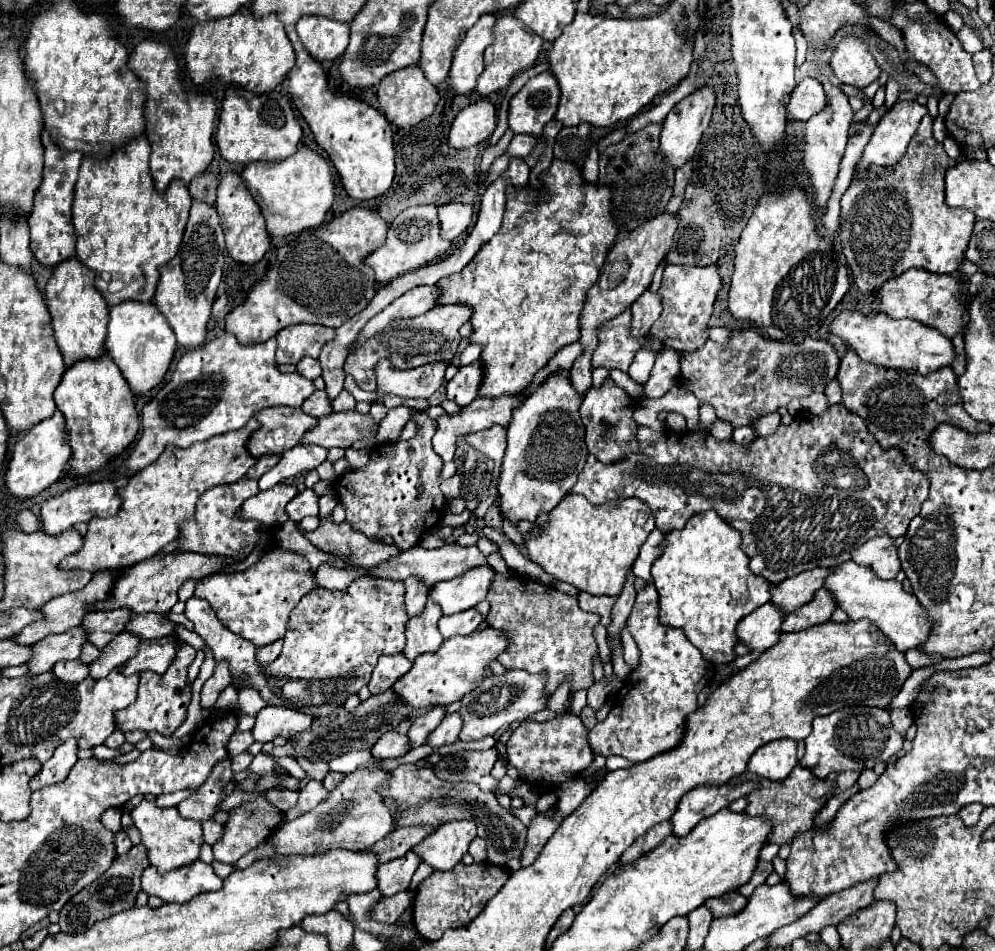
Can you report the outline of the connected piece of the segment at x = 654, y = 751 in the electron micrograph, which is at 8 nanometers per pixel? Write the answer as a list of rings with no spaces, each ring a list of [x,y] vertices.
[[[648,583],[638,591],[628,617],[628,631],[640,649],[640,665],[626,677],[608,717],[588,733],[590,749],[596,755],[620,755],[632,763],[642,763],[674,749],[684,737],[686,717],[698,709],[698,693],[712,677],[712,663],[704,661],[684,633],[664,629],[658,621],[658,609],[656,587]]]

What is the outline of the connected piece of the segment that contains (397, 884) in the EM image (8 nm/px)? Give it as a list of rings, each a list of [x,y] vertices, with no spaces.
[[[408,851],[404,857],[382,863],[378,867],[378,889],[382,891],[382,895],[394,895],[398,891],[406,891],[420,863],[422,859],[414,851]]]

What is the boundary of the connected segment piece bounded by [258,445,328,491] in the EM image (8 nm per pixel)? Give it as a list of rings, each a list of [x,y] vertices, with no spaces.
[[[296,445],[280,457],[280,463],[276,467],[272,467],[268,473],[264,473],[264,477],[258,481],[258,485],[264,491],[264,489],[274,487],[282,479],[292,479],[304,471],[312,471],[320,463],[326,461],[326,455],[328,455],[328,449],[324,449],[324,447]]]

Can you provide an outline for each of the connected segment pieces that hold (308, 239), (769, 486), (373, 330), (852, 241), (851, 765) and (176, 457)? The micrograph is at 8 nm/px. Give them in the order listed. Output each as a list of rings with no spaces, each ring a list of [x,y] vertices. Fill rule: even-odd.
[[[354,207],[342,213],[340,217],[334,217],[324,227],[316,227],[296,235],[292,241],[288,241],[284,247],[276,251],[276,265],[270,267],[268,273],[252,287],[246,301],[240,307],[236,307],[232,313],[228,313],[226,331],[238,337],[238,341],[244,345],[244,343],[264,343],[284,327],[296,323],[316,323],[334,329],[340,327],[350,317],[360,313],[376,293],[374,271],[368,265],[364,265],[364,259],[380,245],[384,245],[386,231],[388,225],[376,211],[370,211],[366,207]]]
[[[844,405],[828,407],[822,415],[798,413],[790,425],[780,425],[774,435],[756,437],[748,445],[740,445],[734,439],[718,441],[710,433],[652,431],[650,427],[638,427],[636,441],[640,453],[630,453],[616,463],[604,465],[590,455],[570,493],[584,495],[592,505],[636,497],[652,509],[656,529],[662,533],[684,527],[692,515],[712,509],[742,533],[742,549],[750,557],[752,573],[774,583],[804,569],[836,567],[850,559],[854,547],[876,535],[902,537],[928,495],[928,479],[912,471],[898,449],[884,451],[864,421]]]
[[[420,285],[420,287],[410,289],[408,293],[404,293],[396,301],[392,301],[392,305],[388,305],[380,315],[376,315],[368,321],[368,325],[360,333],[360,341],[356,341],[354,347],[358,347],[368,337],[374,337],[376,333],[380,333],[394,319],[416,317],[416,315],[430,311],[436,305],[438,297],[440,297],[438,285]]]
[[[926,115],[918,125],[916,135],[912,137],[908,151],[898,163],[882,169],[870,165],[870,171],[876,175],[874,181],[862,181],[862,179],[852,181],[848,191],[842,195],[840,253],[846,257],[846,263],[852,269],[854,283],[858,285],[860,291],[872,293],[880,289],[888,279],[898,277],[900,273],[912,267],[920,267],[930,273],[954,273],[962,265],[976,217],[968,209],[960,207],[952,209],[944,203],[944,173],[948,167],[954,165],[956,161],[950,159],[942,149],[942,143],[934,139],[932,119]]]
[[[846,707],[812,721],[812,733],[806,737],[806,755],[800,765],[812,769],[818,779],[826,779],[830,773],[872,769],[876,763],[890,759],[904,745],[904,739],[892,729],[886,709],[876,707]]]
[[[252,419],[248,425],[244,425],[244,429],[210,437],[200,445],[190,445],[186,449],[168,447],[154,463],[130,477],[128,485],[120,489],[120,497],[124,501],[116,517],[94,517],[94,521],[88,523],[90,529],[84,537],[84,547],[72,557],[66,557],[60,567],[96,573],[104,569],[120,569],[124,565],[128,567],[136,561],[156,555],[164,545],[178,539],[178,523],[194,513],[194,505],[206,489],[240,481],[256,463],[246,449],[248,437],[256,429],[260,429],[260,423]]]

